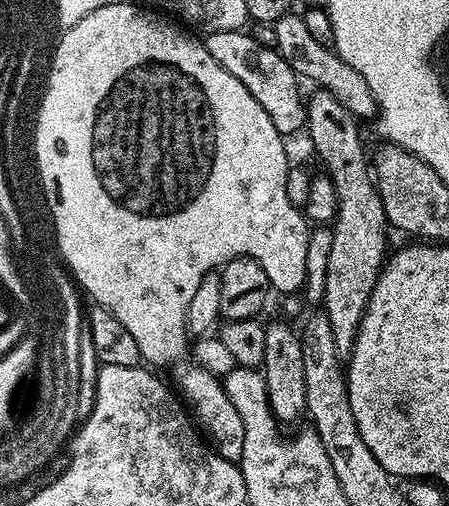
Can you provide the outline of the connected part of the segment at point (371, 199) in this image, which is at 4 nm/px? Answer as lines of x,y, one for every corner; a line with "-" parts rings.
315,90
312,96
308,95
305,107
305,136
311,139
320,162
327,167
324,169
326,175
331,177
337,198
331,228
333,247
329,254
329,270
325,270
321,308
329,318
329,326
333,326
333,342
337,344
337,354
340,358
347,358
355,345
357,330
373,294
373,286
389,255
389,225
369,167
368,153
363,153
363,140
359,137
360,121
352,112
345,110
345,106
341,106
341,102
331,92
324,90

